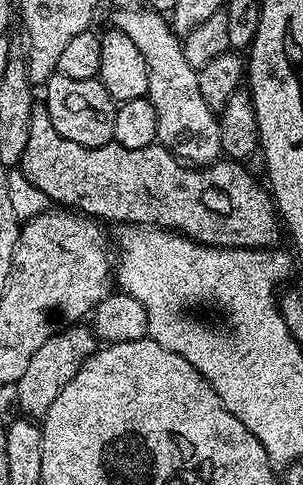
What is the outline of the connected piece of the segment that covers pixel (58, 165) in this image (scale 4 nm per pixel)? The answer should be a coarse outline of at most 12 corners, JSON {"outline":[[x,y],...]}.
{"outline":[[32,106],[20,170],[47,201],[213,248],[283,239],[245,163],[80,146]]}

